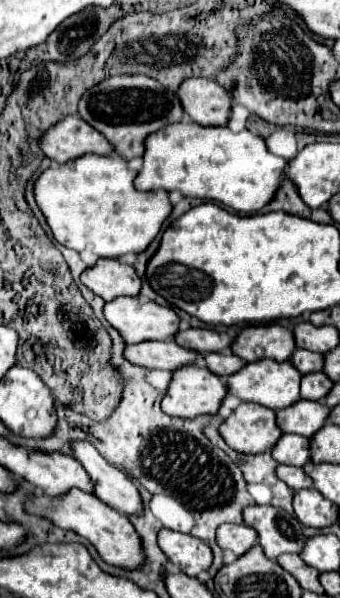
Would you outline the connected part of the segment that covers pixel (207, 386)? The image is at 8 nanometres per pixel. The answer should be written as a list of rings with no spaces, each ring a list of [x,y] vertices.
[[[186,364],[172,372],[162,410],[178,418],[216,414],[224,396],[226,384],[218,376],[210,374],[206,366]]]

